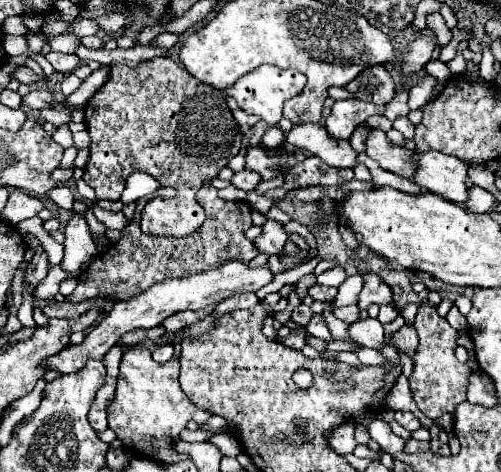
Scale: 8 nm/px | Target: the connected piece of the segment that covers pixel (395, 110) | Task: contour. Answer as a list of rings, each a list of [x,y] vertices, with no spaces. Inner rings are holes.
[[[401,86],[401,90],[395,92],[393,100],[385,106],[385,114],[383,114],[383,116],[389,118],[389,120],[395,120],[395,118],[399,118],[399,116],[407,116],[407,114],[409,114],[409,108],[407,108],[407,96],[409,96],[407,86]]]

